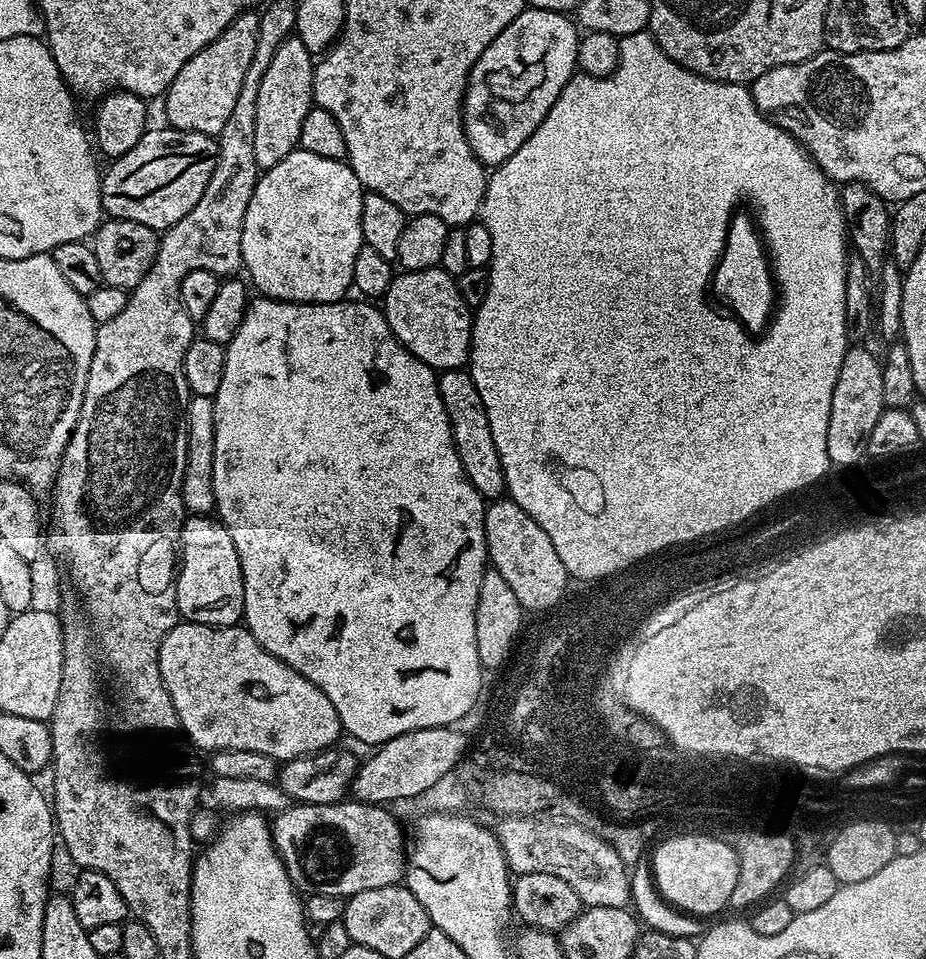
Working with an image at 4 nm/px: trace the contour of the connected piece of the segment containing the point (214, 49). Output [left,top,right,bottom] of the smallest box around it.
[162,11,260,137]

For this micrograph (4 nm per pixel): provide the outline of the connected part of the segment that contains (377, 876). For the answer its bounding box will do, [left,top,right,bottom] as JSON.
[271,798,406,894]

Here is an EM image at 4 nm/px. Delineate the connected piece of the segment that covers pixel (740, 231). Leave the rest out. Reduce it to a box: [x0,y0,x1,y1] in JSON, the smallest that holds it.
[710,217,774,334]

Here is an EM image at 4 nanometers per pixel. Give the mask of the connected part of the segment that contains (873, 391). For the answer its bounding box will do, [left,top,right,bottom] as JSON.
[826,347,884,466]

